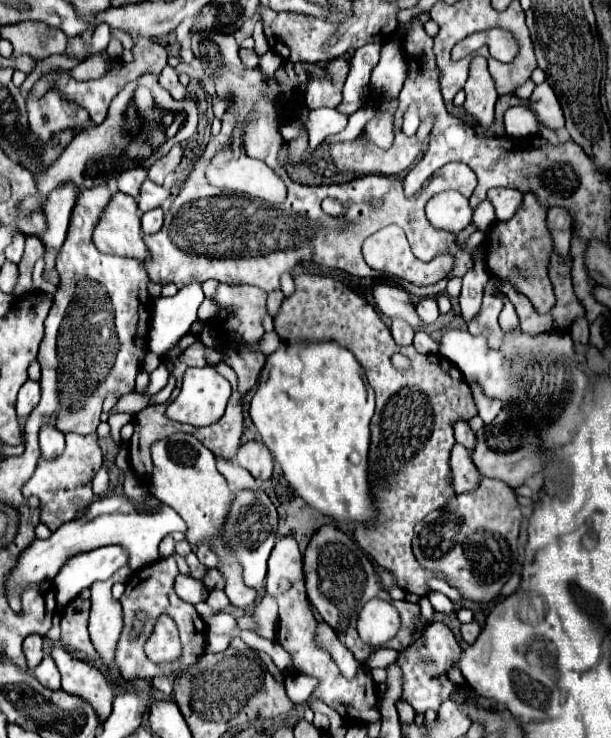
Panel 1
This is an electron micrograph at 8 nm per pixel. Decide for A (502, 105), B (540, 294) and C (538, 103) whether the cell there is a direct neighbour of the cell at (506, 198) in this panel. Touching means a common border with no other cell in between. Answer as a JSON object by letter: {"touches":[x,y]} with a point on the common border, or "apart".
{"A":"apart","B":{"touches":[514,212]},"C":"apart"}

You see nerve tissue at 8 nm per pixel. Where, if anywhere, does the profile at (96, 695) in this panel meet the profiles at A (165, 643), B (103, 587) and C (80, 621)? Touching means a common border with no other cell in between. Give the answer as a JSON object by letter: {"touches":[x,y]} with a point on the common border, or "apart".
{"A":"apart","B":{"touches":[109,679]},"C":{"touches":[64,647]}}

